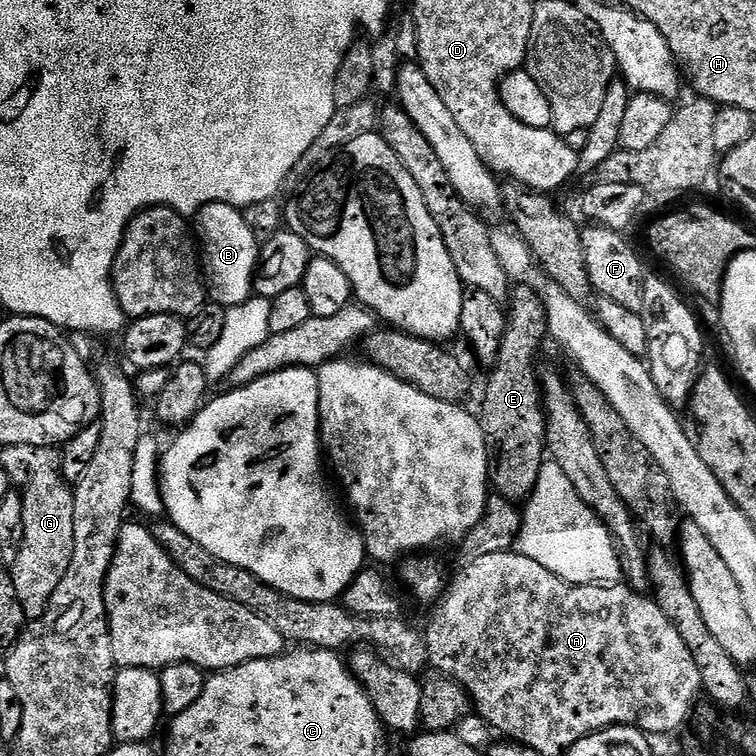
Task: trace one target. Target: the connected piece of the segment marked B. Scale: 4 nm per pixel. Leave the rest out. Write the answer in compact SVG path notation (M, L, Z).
M207 204L195 213L194 232L198 237L208 300L226 310L236 310L232 308L246 303L248 296L253 295L252 279L256 273L256 260L260 256L260 245L256 243L250 226L246 226L243 211L233 204Z

